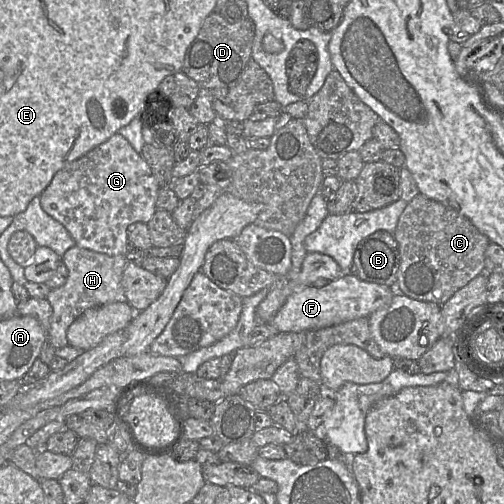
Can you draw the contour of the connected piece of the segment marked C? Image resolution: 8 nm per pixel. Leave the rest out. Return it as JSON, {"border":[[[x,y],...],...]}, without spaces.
{"border":[[[420,193],[407,203],[393,235],[400,252],[395,290],[410,298],[441,306],[485,268],[488,237],[457,210]]]}

